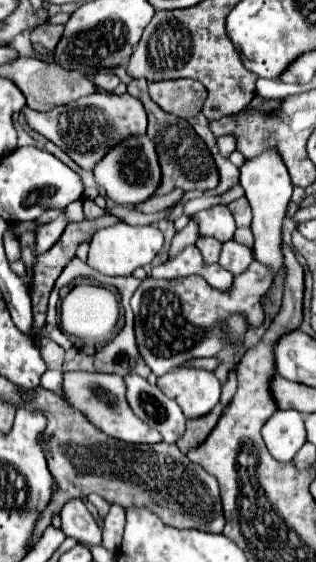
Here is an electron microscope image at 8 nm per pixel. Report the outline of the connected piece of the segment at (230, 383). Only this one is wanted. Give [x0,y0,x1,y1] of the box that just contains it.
[221,372,237,406]

